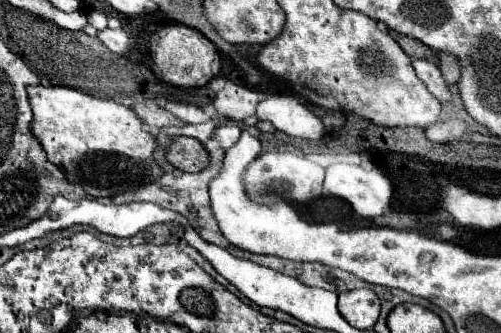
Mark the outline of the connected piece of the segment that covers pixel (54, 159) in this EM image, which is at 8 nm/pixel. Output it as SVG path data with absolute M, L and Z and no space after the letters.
M38 84L38 86L28 86L26 90L34 114L30 122L30 130L34 132L34 138L44 148L46 158L52 164L60 166L72 184L80 184L86 194L98 198L98 196L112 196L126 190L138 190L140 186L156 180L162 174L160 166L152 158L152 152L156 148L156 138L142 128L142 122L128 106L116 104L112 98L96 98L68 86Z

